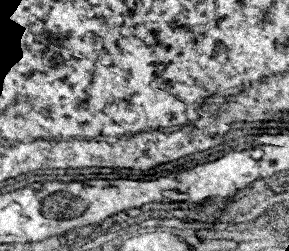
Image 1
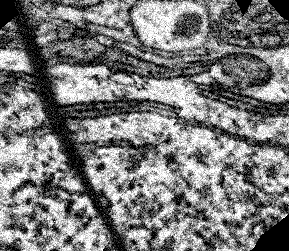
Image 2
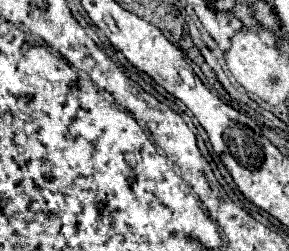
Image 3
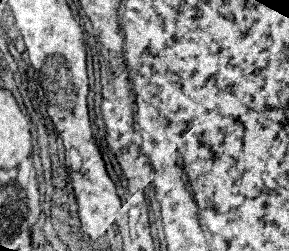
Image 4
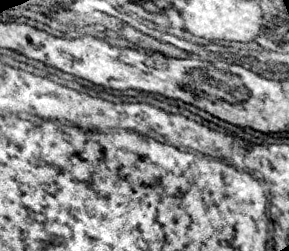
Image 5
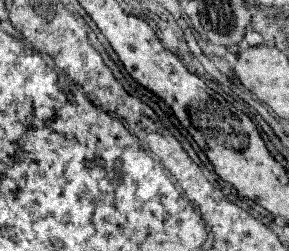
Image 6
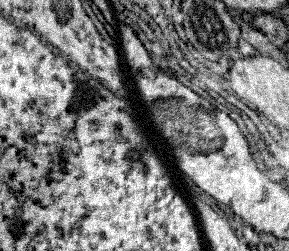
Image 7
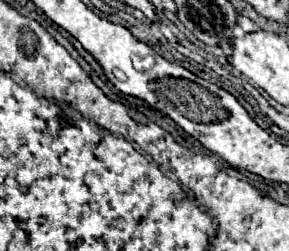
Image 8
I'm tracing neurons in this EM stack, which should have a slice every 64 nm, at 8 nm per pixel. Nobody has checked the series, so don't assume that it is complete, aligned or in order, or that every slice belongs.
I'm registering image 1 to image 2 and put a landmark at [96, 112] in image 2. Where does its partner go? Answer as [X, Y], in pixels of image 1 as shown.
[187, 156]

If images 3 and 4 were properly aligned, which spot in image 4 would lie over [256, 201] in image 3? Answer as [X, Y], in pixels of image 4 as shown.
[71, 17]

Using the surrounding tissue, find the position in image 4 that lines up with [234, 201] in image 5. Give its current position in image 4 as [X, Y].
[155, 22]

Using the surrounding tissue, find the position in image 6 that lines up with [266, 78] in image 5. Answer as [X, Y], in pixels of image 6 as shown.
[273, 150]

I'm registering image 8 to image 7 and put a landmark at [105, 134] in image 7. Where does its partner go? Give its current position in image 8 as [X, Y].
[87, 157]

